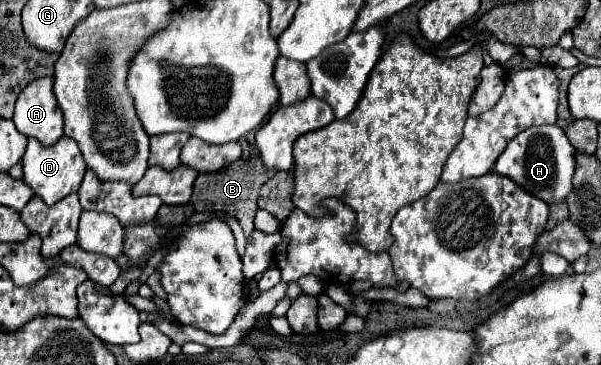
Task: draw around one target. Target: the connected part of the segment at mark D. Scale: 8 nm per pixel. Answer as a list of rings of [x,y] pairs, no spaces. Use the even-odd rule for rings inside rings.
[[[61,137],[55,145],[51,147],[41,147],[41,143],[37,139],[29,139],[29,145],[27,145],[27,151],[23,155],[23,171],[25,171],[25,177],[23,181],[35,191],[37,197],[41,197],[47,205],[53,205],[57,203],[59,199],[67,197],[69,193],[77,191],[81,181],[83,181],[83,175],[85,175],[85,161],[81,157],[81,151],[77,147],[77,143],[69,137]]]

